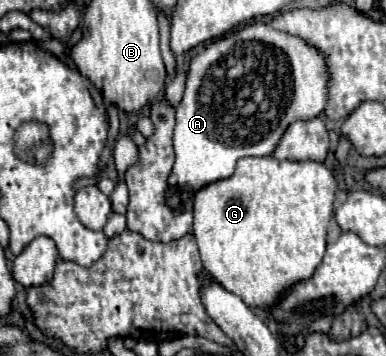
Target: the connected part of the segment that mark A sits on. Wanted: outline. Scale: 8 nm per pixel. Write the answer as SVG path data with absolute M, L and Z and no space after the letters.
M248 24L242 30L224 36L204 52L200 52L188 70L186 92L176 108L176 128L174 128L174 152L176 162L170 176L174 190L170 192L168 204L178 204L178 186L196 192L198 188L228 178L234 174L236 162L246 156L270 156L278 144L284 130L296 120L308 120L318 116L326 106L326 64L322 54L308 46L302 38L278 32L266 24Z

